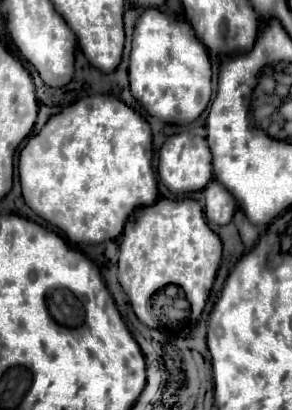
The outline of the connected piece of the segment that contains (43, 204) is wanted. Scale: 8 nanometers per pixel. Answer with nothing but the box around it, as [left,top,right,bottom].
[18,95,158,243]

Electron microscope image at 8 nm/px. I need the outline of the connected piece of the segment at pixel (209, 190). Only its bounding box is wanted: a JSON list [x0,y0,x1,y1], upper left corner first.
[204,179,236,225]

